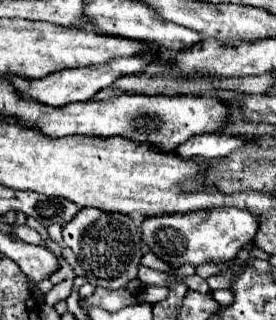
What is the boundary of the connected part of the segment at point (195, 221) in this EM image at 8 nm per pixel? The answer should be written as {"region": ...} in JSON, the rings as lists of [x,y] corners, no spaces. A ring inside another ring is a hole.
{"region":[[[238,208],[224,210],[204,210],[204,214],[192,216],[164,216],[164,218],[146,218],[142,222],[142,240],[144,246],[156,254],[166,264],[178,268],[190,264],[194,268],[206,262],[228,262],[234,260],[238,250],[246,246],[258,230],[258,222],[250,212]]]}

